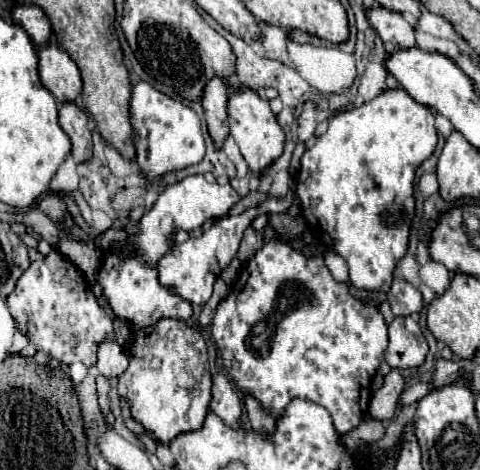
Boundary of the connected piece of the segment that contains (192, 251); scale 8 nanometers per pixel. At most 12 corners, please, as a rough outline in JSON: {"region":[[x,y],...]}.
{"region":[[283,198],[173,243],[155,263],[157,279],[191,305],[205,305],[255,217],[285,213]]}

